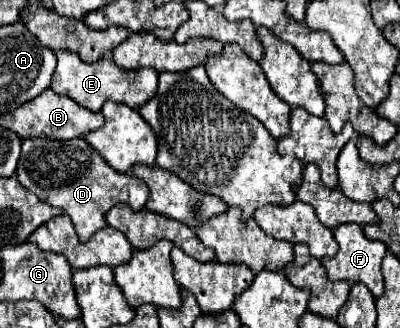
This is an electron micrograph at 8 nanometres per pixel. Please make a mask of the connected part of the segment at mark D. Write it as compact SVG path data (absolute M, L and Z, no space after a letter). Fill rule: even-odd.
M83 137L69 141L25 139L17 179L41 201L61 207L73 219L81 241L89 241L95 231L107 227L105 215L111 207L127 203L133 211L141 211L149 199L149 187L143 181L135 175L115 171Z

